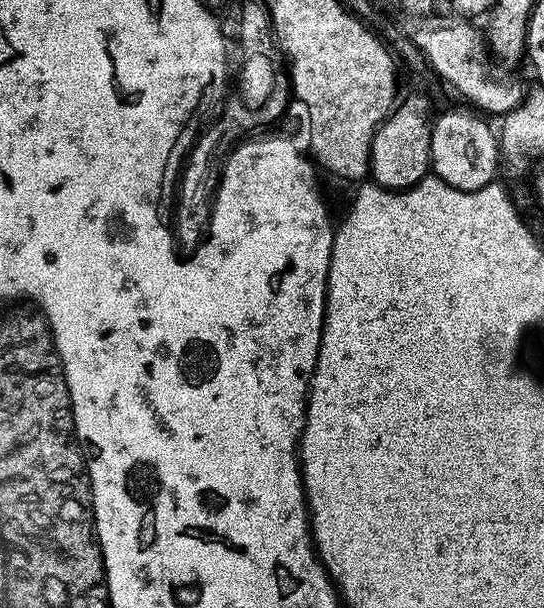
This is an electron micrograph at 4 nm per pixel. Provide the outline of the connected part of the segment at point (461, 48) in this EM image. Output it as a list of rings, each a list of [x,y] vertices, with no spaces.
[[[459,20],[459,25],[442,25],[431,33],[414,33],[413,41],[426,57],[427,66],[446,85],[451,85],[475,110],[483,114],[505,115],[517,107],[524,96],[524,88],[514,77],[501,77],[494,70],[495,62],[483,34],[473,29],[471,22]]]

